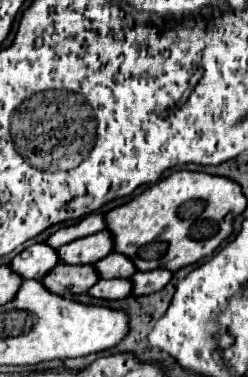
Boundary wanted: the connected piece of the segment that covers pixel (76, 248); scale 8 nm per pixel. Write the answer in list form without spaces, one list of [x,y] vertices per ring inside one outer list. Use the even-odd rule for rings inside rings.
[[[102,230],[58,248],[58,256],[66,264],[96,264],[112,250],[114,250],[114,236],[110,230]]]

